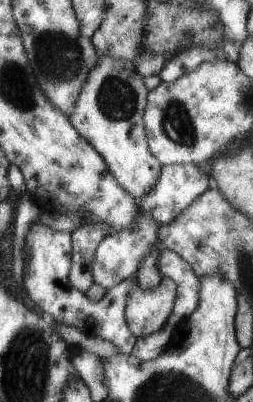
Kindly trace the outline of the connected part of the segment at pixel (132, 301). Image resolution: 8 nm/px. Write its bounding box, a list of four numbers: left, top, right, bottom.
[125,278,176,338]

